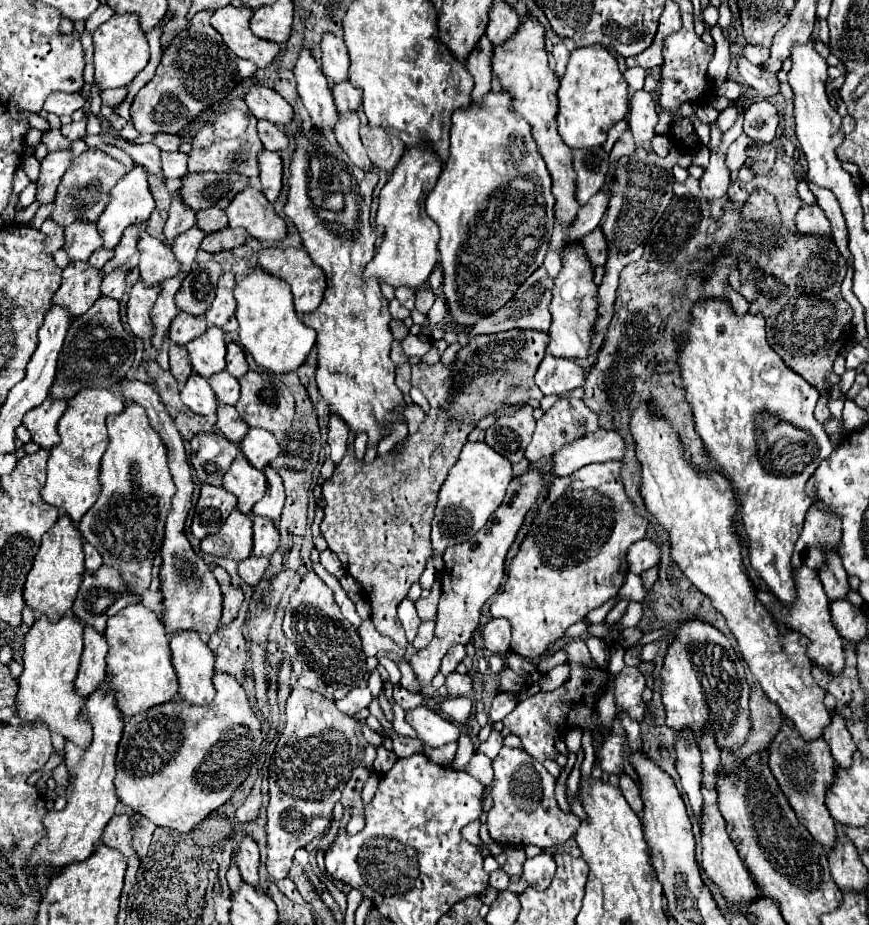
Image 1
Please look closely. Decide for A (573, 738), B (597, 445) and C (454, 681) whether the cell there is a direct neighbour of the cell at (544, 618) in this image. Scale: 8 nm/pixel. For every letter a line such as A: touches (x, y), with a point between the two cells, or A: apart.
A: apart
B: touches (587, 465)
C: apart

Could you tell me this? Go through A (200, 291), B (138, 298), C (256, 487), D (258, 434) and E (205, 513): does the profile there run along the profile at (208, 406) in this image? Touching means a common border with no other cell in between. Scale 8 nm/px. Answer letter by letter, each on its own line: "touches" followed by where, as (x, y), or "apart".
A: apart
B: apart
C: apart
D: apart
E: apart

